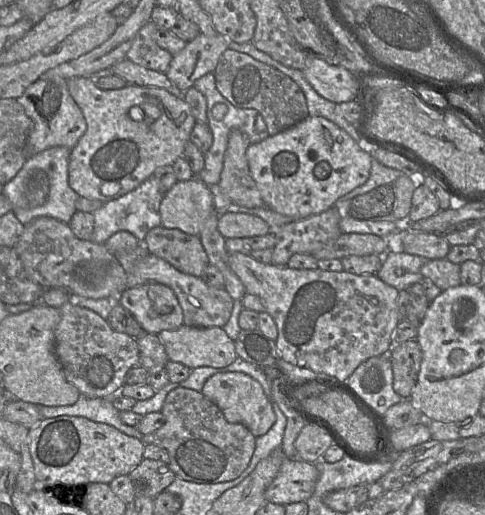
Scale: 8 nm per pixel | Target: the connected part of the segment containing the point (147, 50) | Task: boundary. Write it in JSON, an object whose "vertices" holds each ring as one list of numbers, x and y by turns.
{"vertices":[[149,21,137,33,126,58,142,67,165,73,173,55,162,49,155,41,157,26]]}

